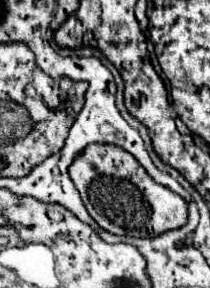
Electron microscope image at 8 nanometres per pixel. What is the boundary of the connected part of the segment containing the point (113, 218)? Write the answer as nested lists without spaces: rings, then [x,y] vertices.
[[[90,144],[70,166],[82,202],[100,228],[120,236],[154,238],[168,230],[182,228],[188,222],[186,202],[172,190],[156,184],[132,154],[118,146]]]

